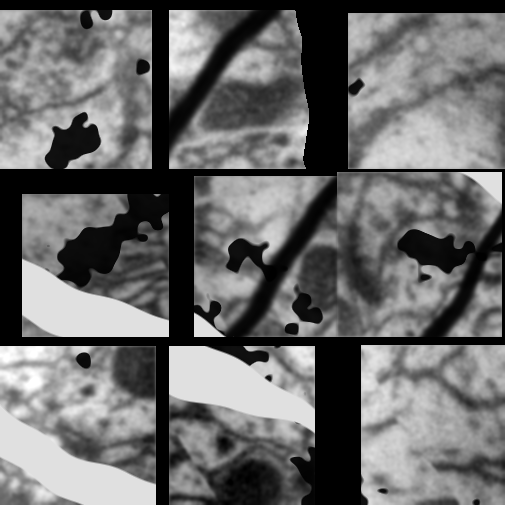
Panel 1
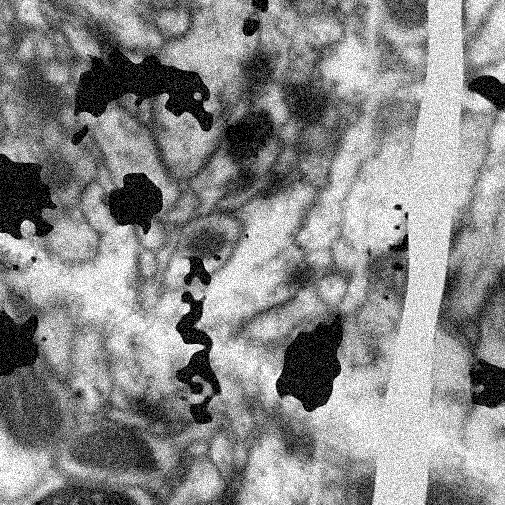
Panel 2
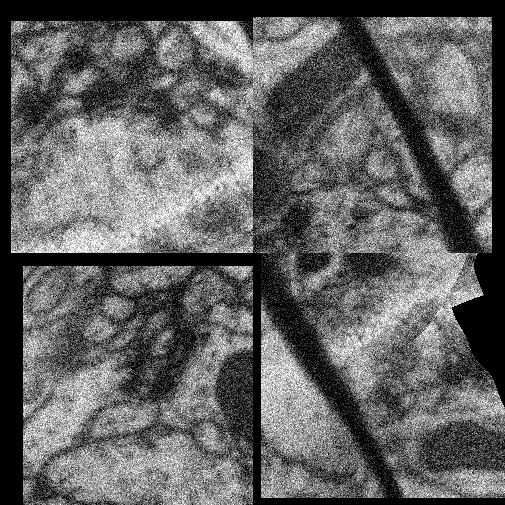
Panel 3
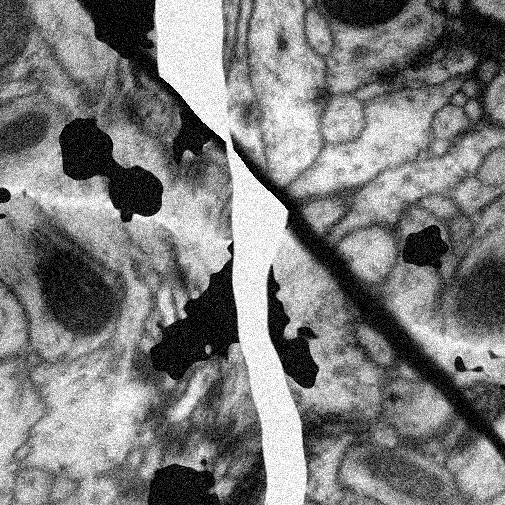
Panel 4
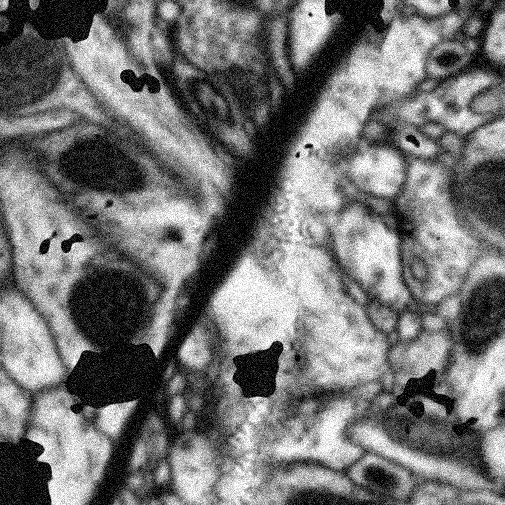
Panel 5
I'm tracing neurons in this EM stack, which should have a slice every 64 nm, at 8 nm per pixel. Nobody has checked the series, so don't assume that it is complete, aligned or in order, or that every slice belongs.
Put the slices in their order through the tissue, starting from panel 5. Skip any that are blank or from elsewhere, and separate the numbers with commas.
5, 4, 3, 2, 1

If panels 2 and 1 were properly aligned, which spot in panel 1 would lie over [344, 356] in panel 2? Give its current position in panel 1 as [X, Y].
[124, 254]

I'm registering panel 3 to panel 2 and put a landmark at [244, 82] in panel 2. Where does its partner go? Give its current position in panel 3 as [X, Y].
[369, 254]

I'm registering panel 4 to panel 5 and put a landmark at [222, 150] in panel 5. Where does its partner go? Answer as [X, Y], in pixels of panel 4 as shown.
[132, 84]

